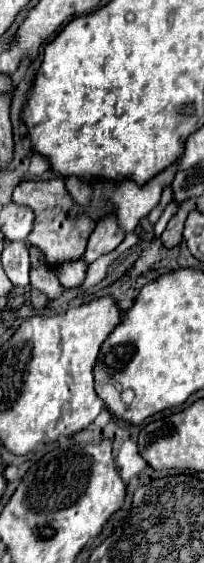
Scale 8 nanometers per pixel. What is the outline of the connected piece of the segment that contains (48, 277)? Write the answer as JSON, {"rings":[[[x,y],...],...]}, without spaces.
{"rings":[[[43,266],[39,270],[31,270],[31,286],[45,292],[49,296],[49,300],[59,300],[69,292],[69,288],[61,286],[59,280],[53,276],[51,268],[47,268],[47,266]]]}

